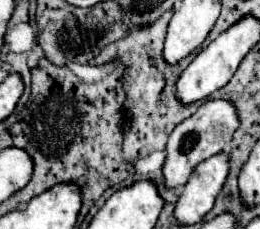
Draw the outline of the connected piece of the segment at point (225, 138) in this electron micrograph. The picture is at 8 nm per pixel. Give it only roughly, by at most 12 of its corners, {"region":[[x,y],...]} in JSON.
{"region":[[225,99],[205,101],[169,135],[165,187],[179,189],[239,127]]}

